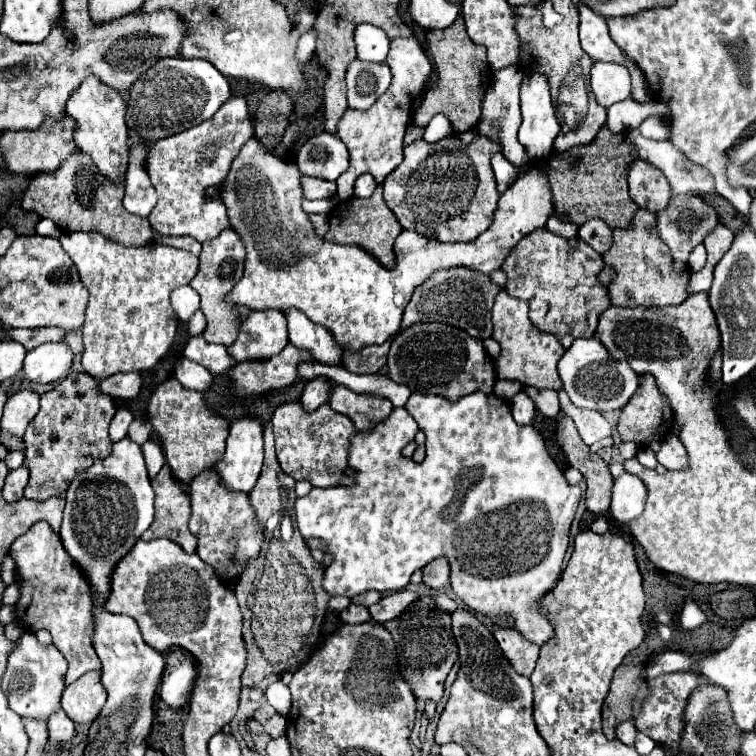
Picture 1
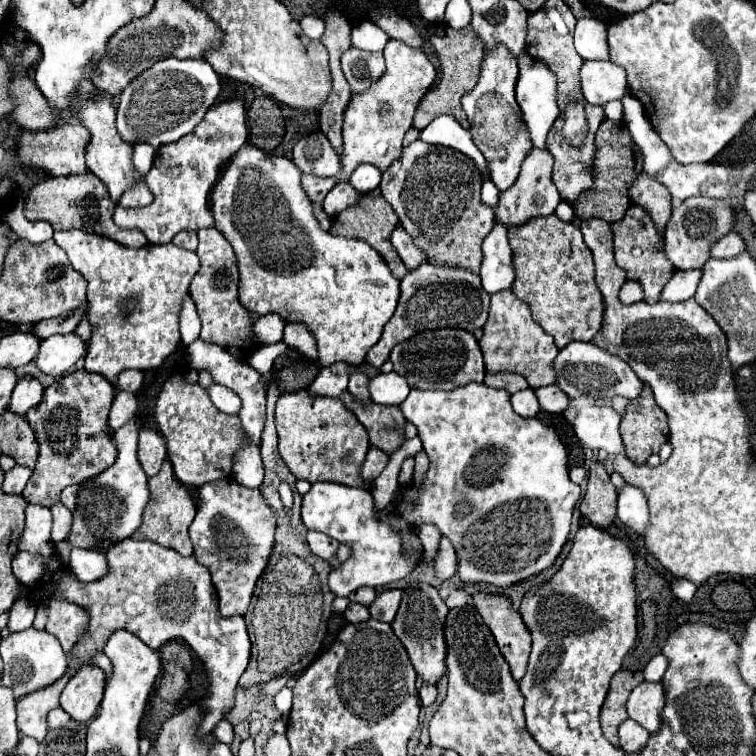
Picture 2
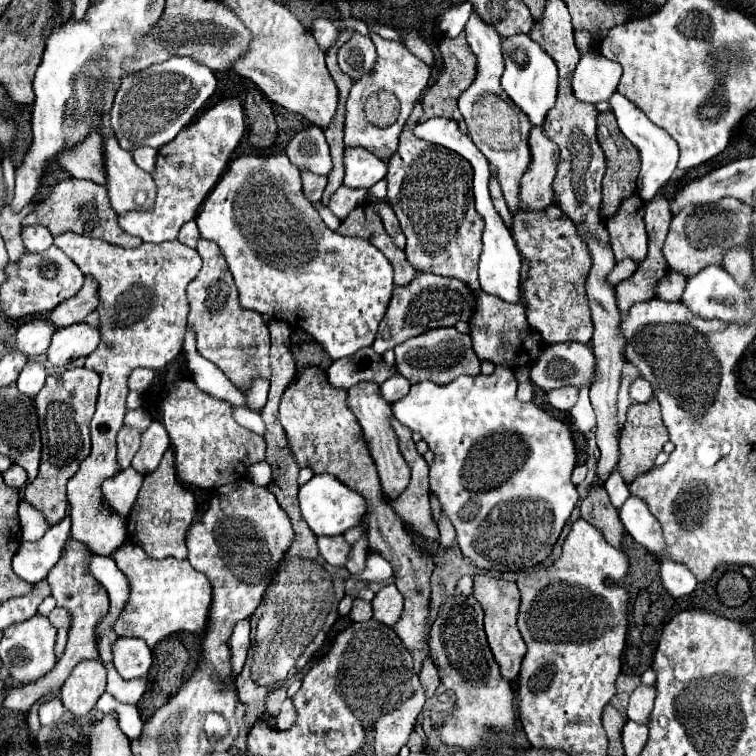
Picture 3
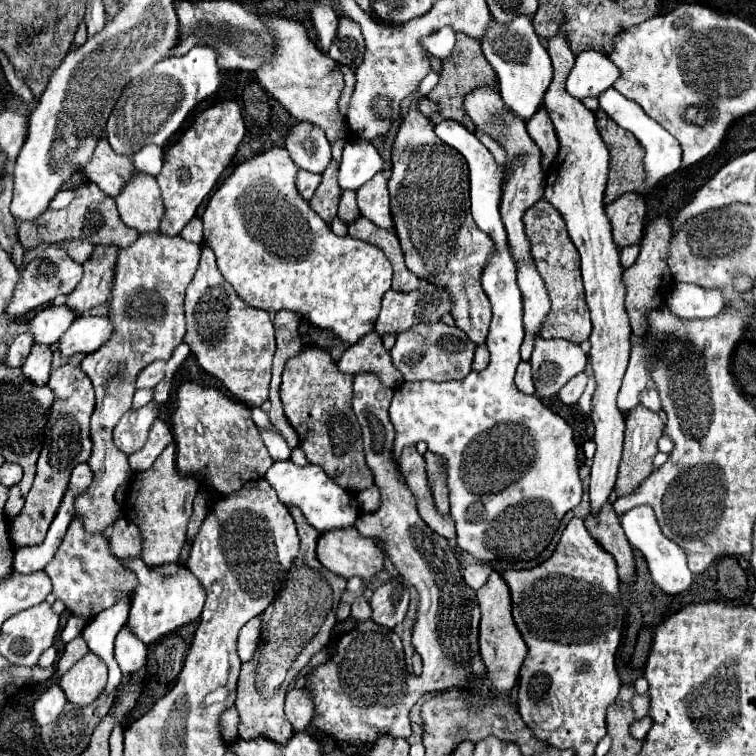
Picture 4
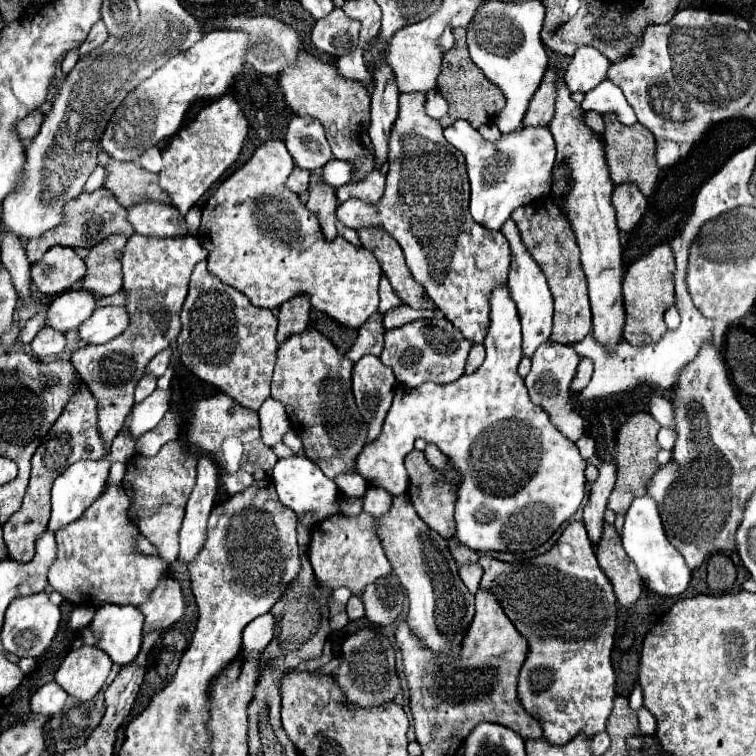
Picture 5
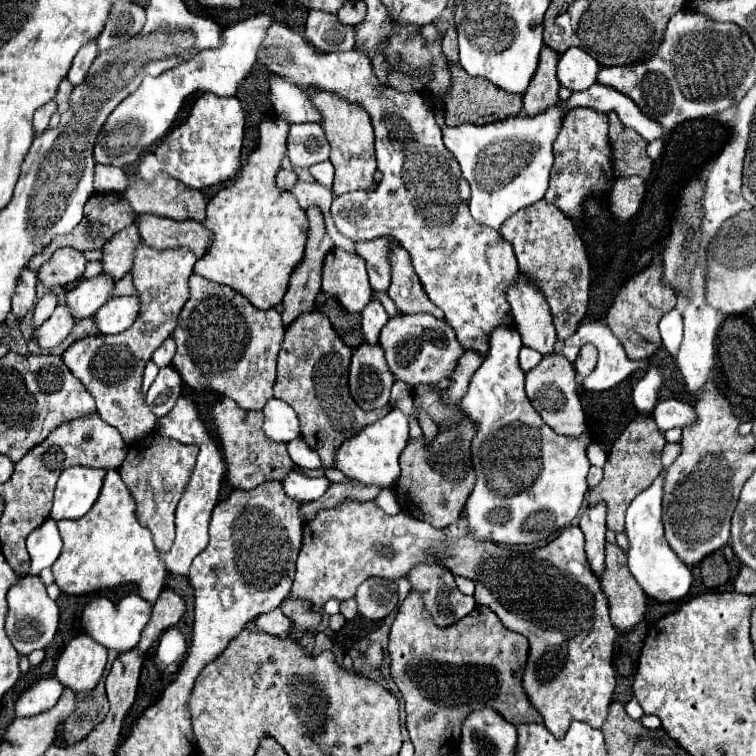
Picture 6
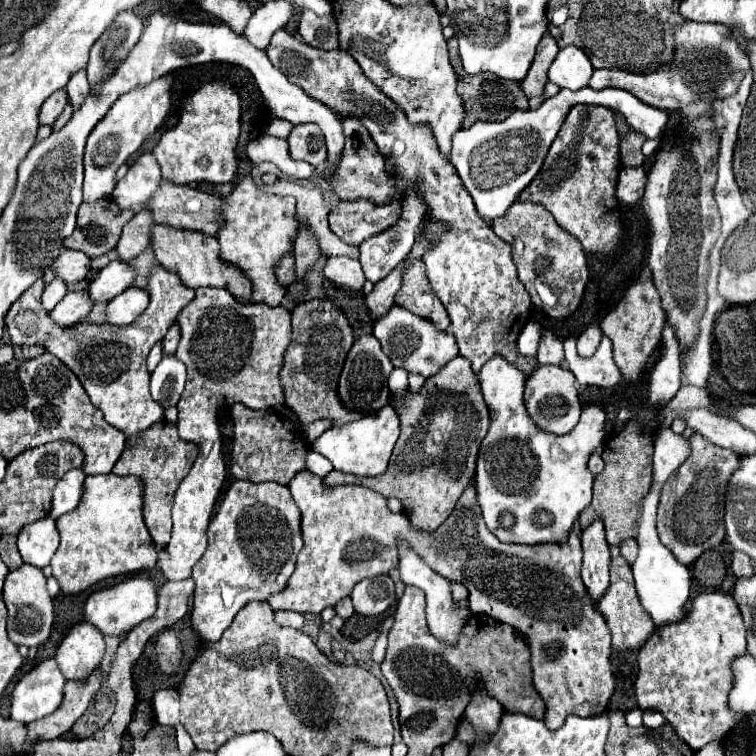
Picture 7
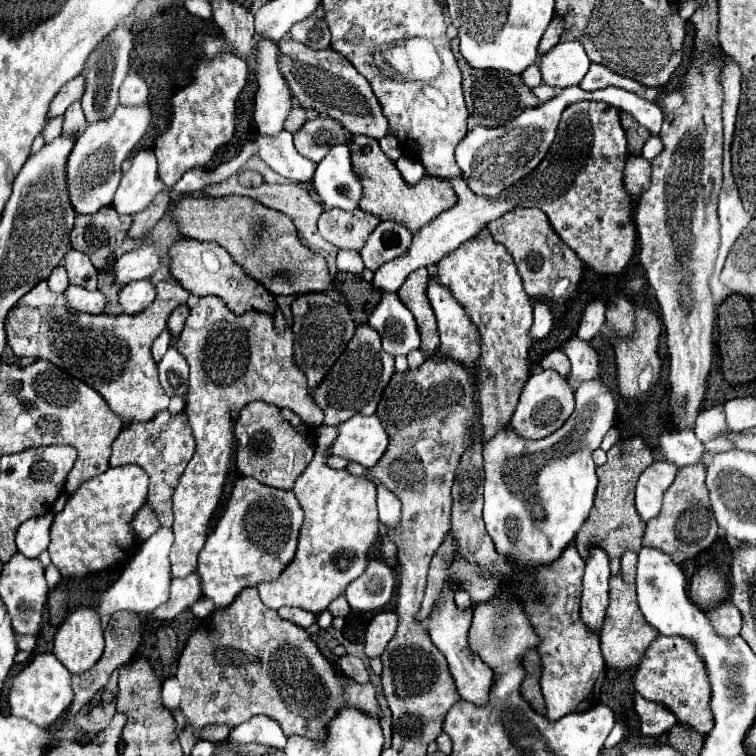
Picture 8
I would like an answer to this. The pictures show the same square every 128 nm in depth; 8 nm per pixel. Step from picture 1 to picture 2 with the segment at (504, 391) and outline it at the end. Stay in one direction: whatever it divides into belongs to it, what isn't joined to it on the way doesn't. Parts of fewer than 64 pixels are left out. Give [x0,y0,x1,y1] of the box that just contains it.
[484,372,530,395]

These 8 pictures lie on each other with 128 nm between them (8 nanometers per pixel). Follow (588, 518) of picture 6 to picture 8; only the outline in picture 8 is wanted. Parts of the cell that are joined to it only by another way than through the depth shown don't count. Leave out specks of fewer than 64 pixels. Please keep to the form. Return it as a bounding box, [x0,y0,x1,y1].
[580,548,610,632]

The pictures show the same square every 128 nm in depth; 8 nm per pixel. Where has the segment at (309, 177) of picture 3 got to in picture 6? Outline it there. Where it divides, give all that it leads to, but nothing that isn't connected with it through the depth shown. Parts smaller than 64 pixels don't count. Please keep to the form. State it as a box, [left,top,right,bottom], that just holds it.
[276,170,298,190]

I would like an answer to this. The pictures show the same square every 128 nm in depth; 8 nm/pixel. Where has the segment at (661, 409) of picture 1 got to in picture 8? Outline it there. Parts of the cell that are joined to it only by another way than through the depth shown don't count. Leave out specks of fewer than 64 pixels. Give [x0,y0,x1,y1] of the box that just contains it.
[574,436,654,562]

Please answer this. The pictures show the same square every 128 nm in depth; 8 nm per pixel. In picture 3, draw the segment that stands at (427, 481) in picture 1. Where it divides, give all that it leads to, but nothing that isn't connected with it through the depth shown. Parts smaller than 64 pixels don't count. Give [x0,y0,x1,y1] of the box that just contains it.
[298,366,578,592]

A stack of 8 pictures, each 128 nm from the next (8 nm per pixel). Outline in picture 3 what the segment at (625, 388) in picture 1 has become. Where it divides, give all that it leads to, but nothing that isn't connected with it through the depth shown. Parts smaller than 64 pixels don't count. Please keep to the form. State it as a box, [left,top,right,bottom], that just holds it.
[530,344,652,402]

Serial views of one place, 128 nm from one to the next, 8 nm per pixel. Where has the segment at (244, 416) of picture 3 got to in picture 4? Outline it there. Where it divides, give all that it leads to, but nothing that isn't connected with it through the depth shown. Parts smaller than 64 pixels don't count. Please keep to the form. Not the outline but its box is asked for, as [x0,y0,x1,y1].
[262,432,286,460]

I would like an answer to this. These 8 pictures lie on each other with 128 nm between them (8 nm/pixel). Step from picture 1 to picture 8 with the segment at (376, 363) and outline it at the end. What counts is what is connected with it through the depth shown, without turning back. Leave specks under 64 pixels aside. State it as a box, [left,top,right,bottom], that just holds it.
[360,156,426,272]

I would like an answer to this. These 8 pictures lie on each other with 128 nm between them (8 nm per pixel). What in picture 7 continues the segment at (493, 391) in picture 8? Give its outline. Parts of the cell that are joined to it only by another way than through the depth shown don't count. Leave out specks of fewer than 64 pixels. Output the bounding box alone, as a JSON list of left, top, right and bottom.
[266,30,536,378]

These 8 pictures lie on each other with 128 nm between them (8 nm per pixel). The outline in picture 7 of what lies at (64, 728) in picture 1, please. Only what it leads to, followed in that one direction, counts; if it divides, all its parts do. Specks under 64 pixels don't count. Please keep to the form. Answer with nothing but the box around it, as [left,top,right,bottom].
[10,658,66,724]

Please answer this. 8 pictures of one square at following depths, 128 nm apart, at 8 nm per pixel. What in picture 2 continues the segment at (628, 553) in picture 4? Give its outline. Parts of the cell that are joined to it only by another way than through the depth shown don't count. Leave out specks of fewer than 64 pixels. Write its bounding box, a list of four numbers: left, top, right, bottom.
[580,462,616,530]

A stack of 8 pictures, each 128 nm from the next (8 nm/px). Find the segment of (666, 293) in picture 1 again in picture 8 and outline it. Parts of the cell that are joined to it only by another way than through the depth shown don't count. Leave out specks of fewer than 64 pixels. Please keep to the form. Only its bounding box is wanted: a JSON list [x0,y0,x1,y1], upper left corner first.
[624,156,652,196]

